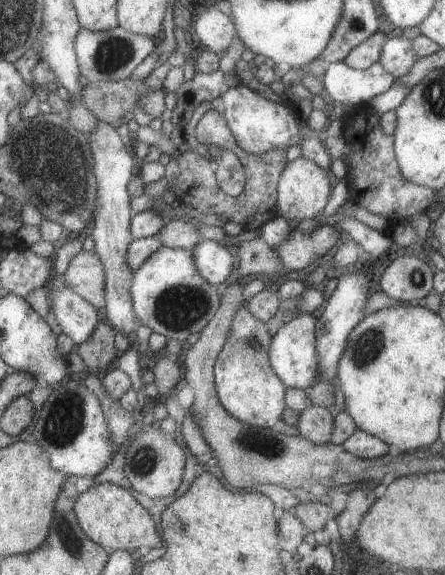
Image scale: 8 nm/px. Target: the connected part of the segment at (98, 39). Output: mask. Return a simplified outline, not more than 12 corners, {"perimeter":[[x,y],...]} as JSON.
{"perimeter":[[121,25],[81,28],[81,73],[121,81],[155,51],[157,39]]}

